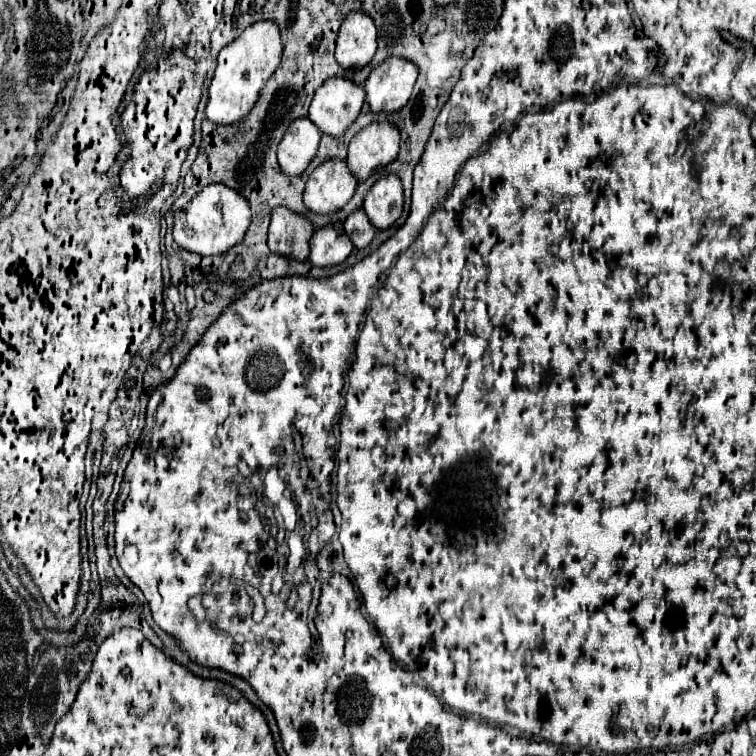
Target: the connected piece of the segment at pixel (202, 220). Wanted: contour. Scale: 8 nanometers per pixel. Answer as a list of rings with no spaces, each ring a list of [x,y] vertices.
[[[210,184],[200,194],[196,194],[182,210],[174,216],[174,240],[180,248],[196,252],[200,256],[216,256],[230,250],[244,238],[250,224],[250,206],[242,194],[224,186]]]

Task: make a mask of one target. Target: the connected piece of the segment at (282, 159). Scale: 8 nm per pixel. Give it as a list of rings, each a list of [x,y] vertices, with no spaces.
[[[302,116],[292,120],[282,142],[278,144],[278,164],[284,174],[302,174],[318,150],[320,138],[322,132],[310,118]]]

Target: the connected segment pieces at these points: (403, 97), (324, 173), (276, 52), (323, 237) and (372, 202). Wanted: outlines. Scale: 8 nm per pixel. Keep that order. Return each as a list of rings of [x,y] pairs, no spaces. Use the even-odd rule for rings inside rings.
[[[388,56],[380,62],[366,80],[366,100],[372,112],[390,114],[400,110],[414,88],[418,68],[402,56]]]
[[[330,158],[312,170],[304,190],[304,204],[312,212],[332,214],[352,198],[356,184],[358,180],[346,160]]]
[[[260,20],[250,24],[236,40],[224,46],[218,54],[218,64],[208,88],[208,106],[206,116],[216,124],[232,124],[248,110],[252,110],[260,88],[274,74],[282,58],[282,38],[280,28],[274,20]]]
[[[326,224],[314,230],[310,238],[310,262],[314,266],[336,266],[354,250],[350,238],[344,234],[342,224]]]
[[[396,174],[376,180],[364,198],[364,210],[378,230],[390,228],[400,218],[402,204],[402,182]]]

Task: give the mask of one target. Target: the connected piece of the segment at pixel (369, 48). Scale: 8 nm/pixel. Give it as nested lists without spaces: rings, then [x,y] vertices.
[[[352,10],[342,20],[336,38],[336,60],[342,68],[362,68],[376,52],[376,26],[364,10]]]

